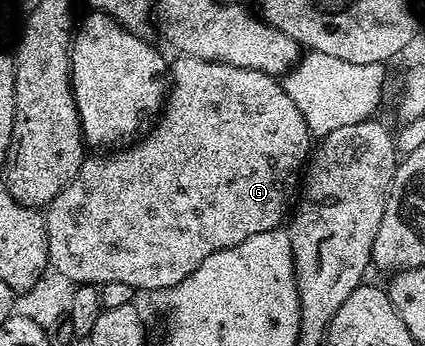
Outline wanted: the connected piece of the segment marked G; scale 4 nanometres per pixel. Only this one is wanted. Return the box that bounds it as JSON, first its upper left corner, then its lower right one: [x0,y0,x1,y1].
[45,54,312,293]

